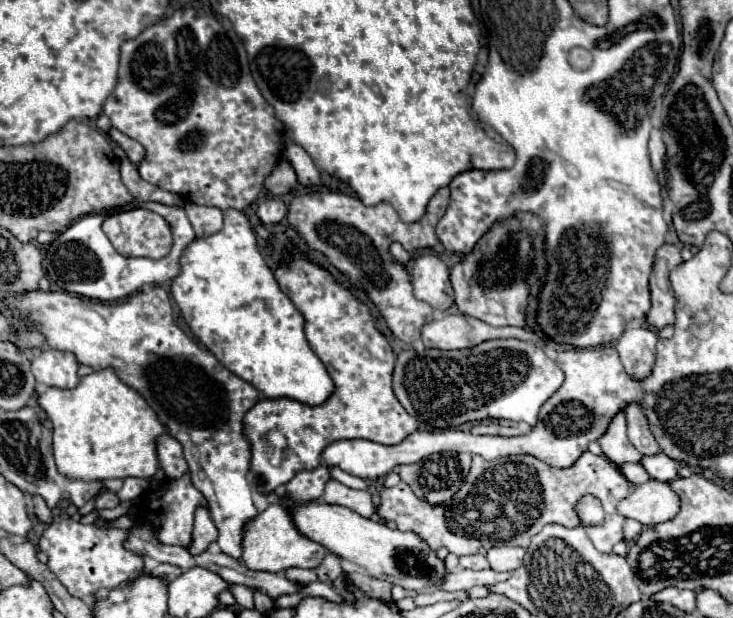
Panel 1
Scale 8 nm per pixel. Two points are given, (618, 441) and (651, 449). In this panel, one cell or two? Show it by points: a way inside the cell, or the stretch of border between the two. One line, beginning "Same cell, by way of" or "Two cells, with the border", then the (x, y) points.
Two cells, with the border (624, 412), (627, 419), (627, 436), (629, 442), (632, 443), (632, 445), (643, 456)

